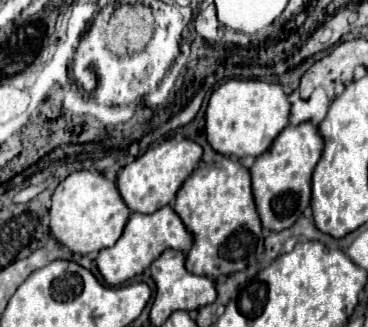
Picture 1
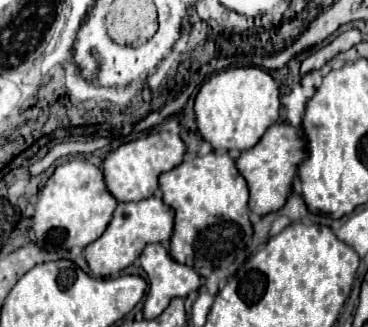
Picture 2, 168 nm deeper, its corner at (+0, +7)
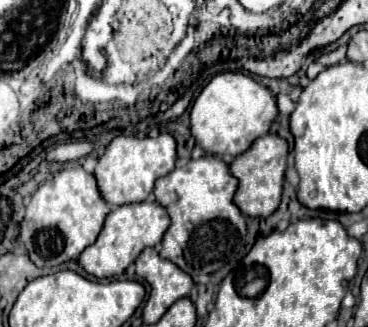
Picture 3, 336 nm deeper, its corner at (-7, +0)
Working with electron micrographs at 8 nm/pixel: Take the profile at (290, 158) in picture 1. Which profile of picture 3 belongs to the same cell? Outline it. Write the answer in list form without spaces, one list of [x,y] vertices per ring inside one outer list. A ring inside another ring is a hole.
[[[267,134],[255,140],[255,144],[243,154],[237,156],[231,164],[233,176],[239,180],[239,190],[235,194],[235,204],[241,208],[243,214],[251,218],[267,218],[271,216],[283,196],[283,182],[285,182],[285,170],[287,170],[287,156],[289,156],[289,144],[279,134]]]

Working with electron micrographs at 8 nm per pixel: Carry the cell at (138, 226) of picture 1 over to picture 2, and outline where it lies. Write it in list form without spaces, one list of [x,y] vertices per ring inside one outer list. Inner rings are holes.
[[[160,191],[136,203],[118,203],[112,221],[108,223],[108,229],[84,249],[86,263],[96,277],[118,275],[124,267],[132,265],[138,259],[138,255],[148,243],[166,243],[172,235],[172,229],[174,229],[174,213],[162,201]]]

